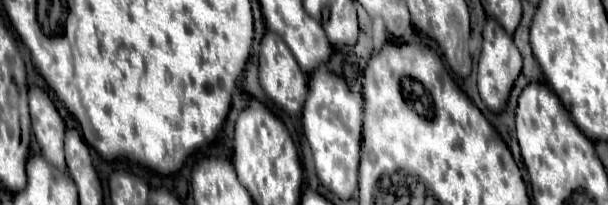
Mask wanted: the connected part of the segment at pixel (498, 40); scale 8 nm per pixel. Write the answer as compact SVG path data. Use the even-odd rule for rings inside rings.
M489 18L483 28L483 50L481 50L481 58L479 58L479 70L477 70L479 94L489 110L493 110L493 112L503 110L519 72L521 72L521 54L515 46L511 34L507 34L505 28L495 18Z

